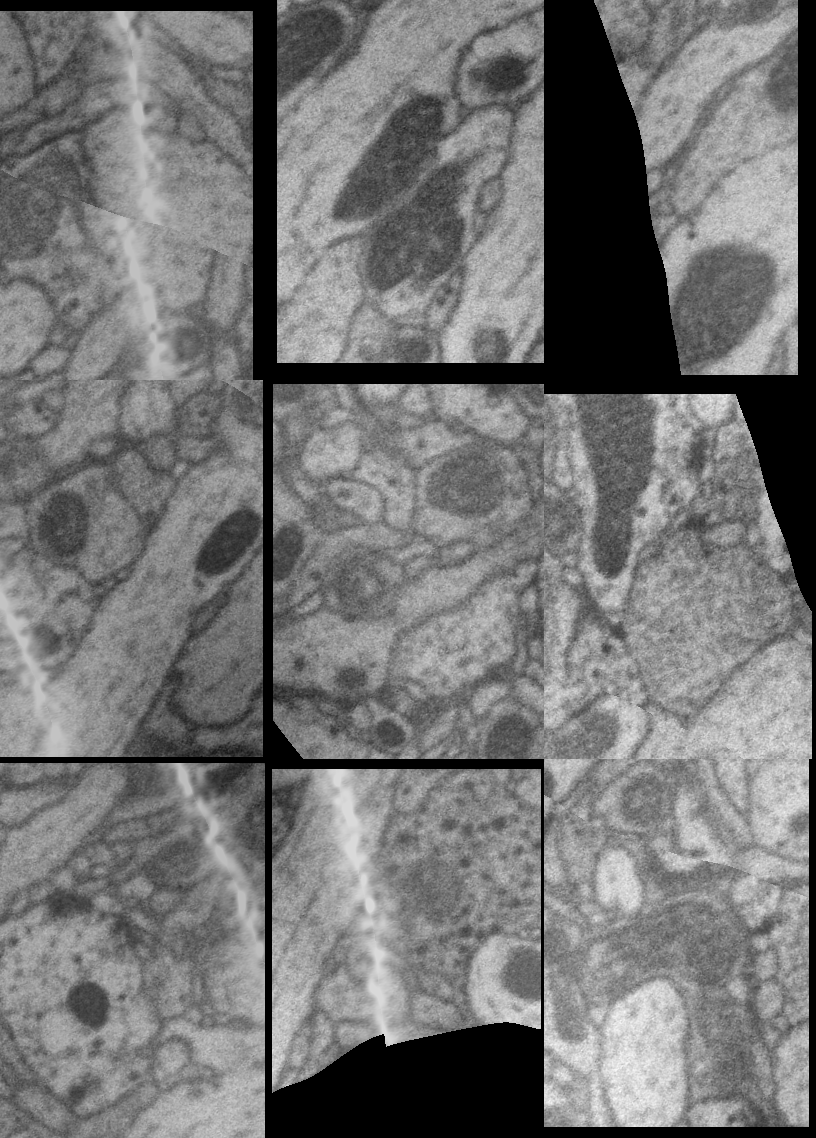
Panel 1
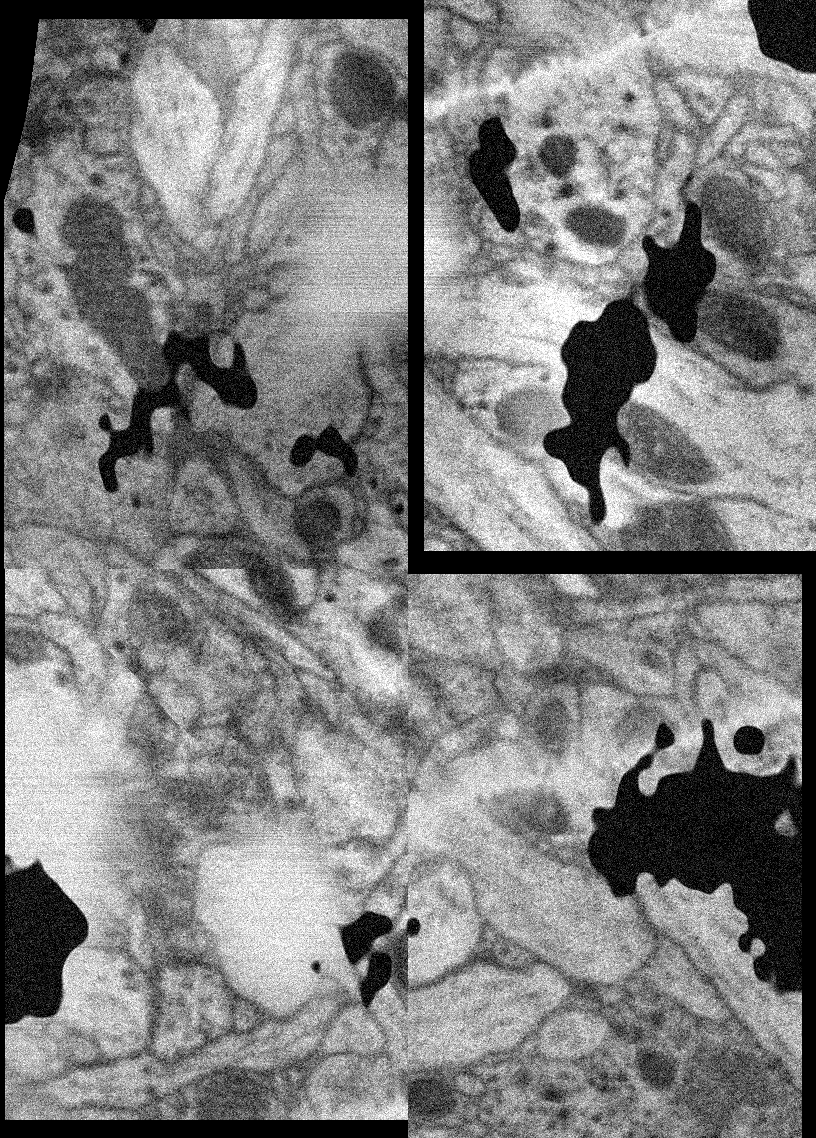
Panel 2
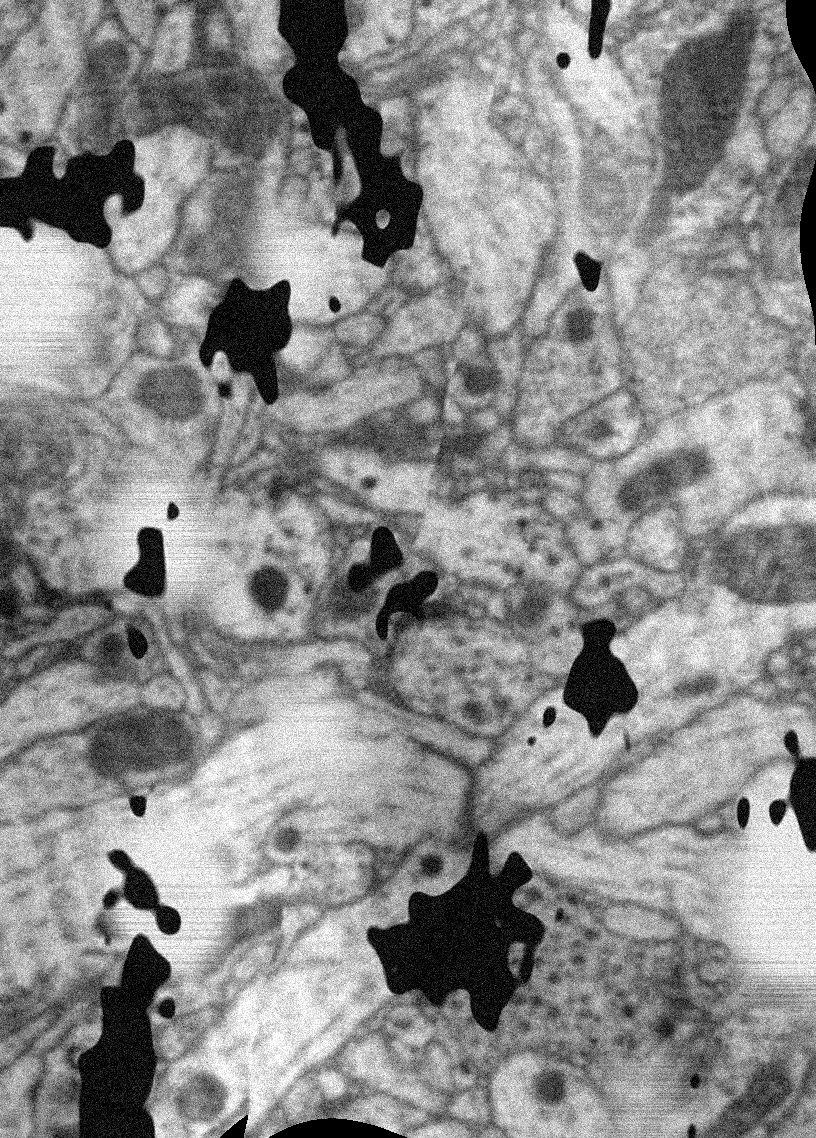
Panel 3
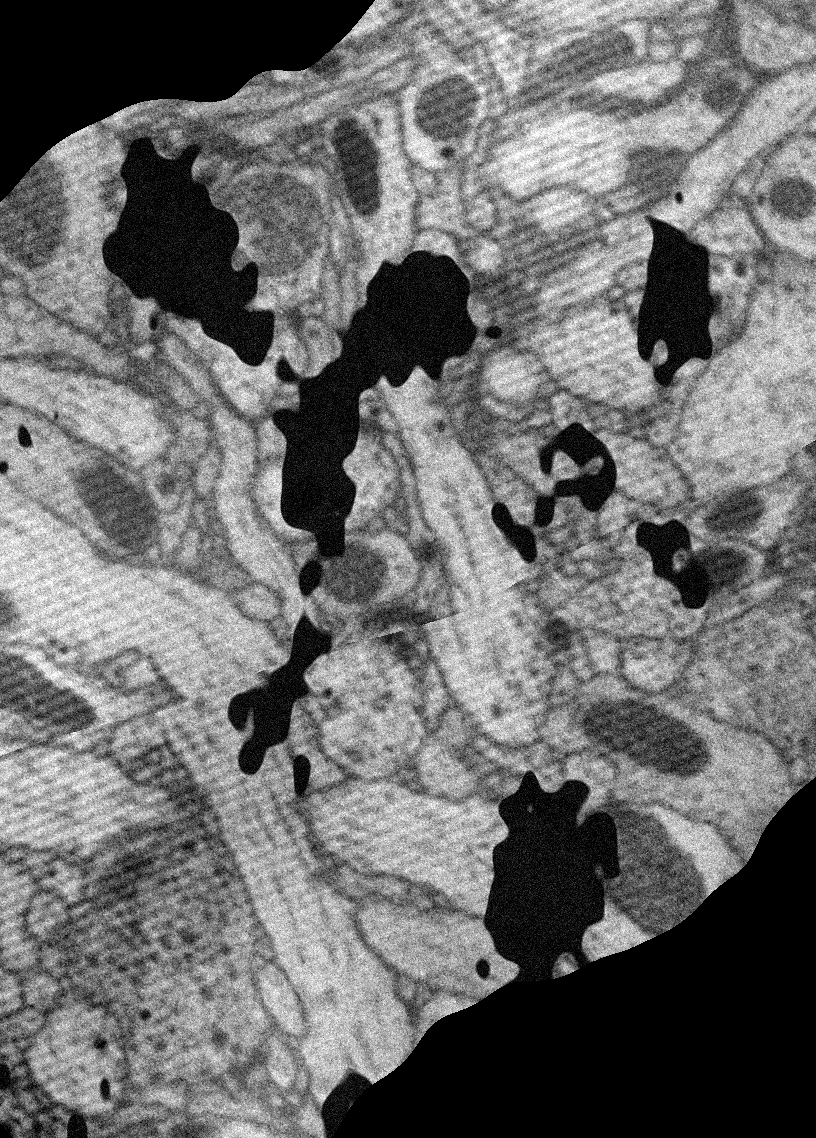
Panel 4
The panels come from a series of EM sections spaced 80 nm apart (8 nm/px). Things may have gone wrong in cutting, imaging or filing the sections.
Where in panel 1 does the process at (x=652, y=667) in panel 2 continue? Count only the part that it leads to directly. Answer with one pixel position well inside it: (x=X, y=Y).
(x=776, y=716)

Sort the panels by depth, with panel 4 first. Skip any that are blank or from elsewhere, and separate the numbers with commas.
4, 3, 1, 2

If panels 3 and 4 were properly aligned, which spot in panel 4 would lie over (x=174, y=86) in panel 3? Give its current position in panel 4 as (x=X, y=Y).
(x=639, y=112)

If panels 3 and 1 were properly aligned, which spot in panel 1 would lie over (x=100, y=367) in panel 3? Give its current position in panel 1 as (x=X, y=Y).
(x=394, y=483)

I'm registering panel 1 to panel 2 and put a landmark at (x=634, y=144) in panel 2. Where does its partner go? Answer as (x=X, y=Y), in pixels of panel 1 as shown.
(x=21, y=1023)

